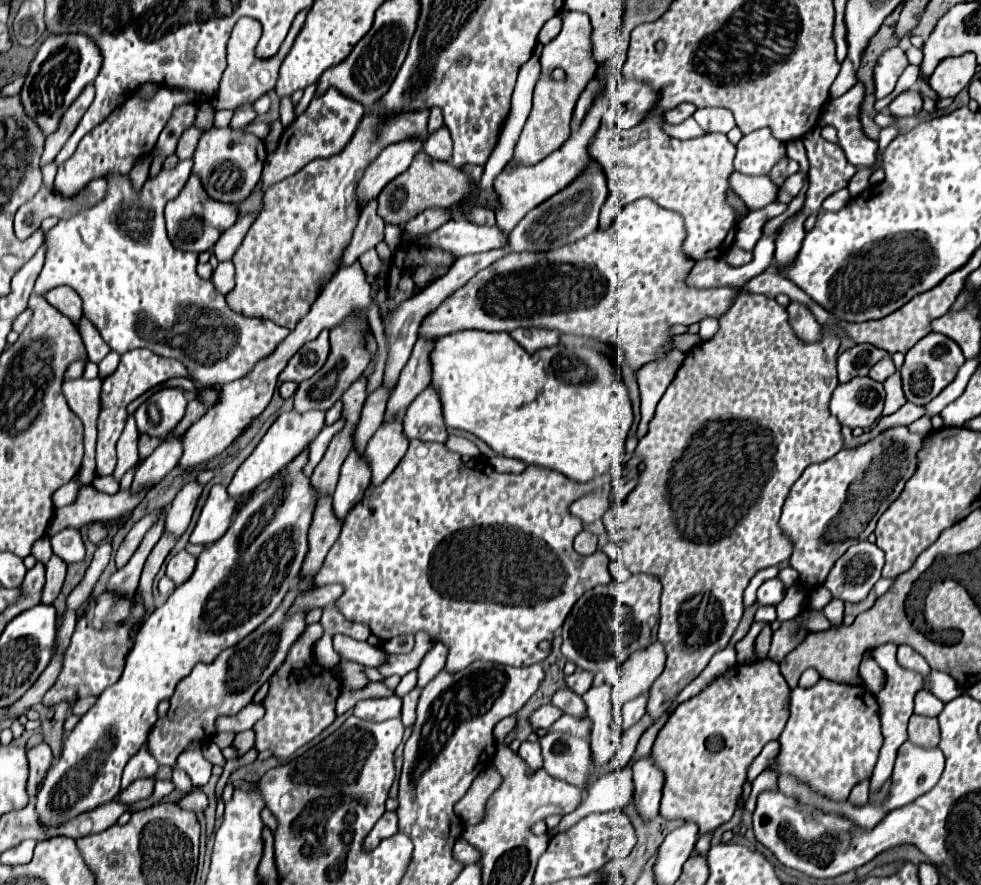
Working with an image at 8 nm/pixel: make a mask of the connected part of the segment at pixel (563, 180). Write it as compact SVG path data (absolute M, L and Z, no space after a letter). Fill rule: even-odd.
M602 94L598 96L598 100L592 104L592 108L588 110L586 118L584 118L584 124L572 132L570 140L562 144L560 150L552 152L552 156L540 160L538 164L532 164L532 166L518 166L518 168L512 168L512 170L502 170L500 176L494 180L494 190L498 194L498 210L496 210L496 220L498 220L498 228L504 232L504 234L510 234L512 228L532 210L536 208L538 204L542 204L544 200L548 200L550 196L554 196L556 192L560 192L566 184L570 184L578 172L588 164L588 154L586 154L586 146L588 146L588 140L592 138L592 134L596 132L598 128L598 120L604 116L604 112L608 110L608 102L610 102L610 96L608 94Z

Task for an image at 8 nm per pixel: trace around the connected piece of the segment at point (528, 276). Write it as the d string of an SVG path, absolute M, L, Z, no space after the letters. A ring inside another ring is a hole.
M640 198L628 206L622 208L622 212L618 214L616 222L606 228L606 230L596 230L592 234L588 234L586 238L574 242L574 244L568 244L568 246L562 246L562 248L556 248L556 250L550 250L550 252L514 252L514 254L506 254L504 258L496 260L494 264L490 264L488 268L480 270L472 280L468 280L468 284L464 284L462 288L458 288L452 296L448 296L444 300L444 304L440 304L440 308L436 308L436 312L430 312L424 320L424 324L420 324L420 332L418 336L428 336L428 338L438 338L438 336L446 336L446 334L452 334L452 332L458 332L458 330L464 330L464 328L478 328L478 330L488 330L488 332L512 332L516 328L554 328L554 330L560 330L564 334L576 334L576 336L584 336L584 338L592 338L592 340L598 340L602 344L608 344L608 346L616 346L624 352L626 356L626 364L632 368L632 370L638 370L642 364L646 362L652 362L654 356L656 356L656 350L658 348L672 348L670 346L670 326L672 324L684 324L684 326L690 326L694 322L700 322L704 316L714 316L718 318L720 312L728 310L730 302L732 302L732 296L736 294L738 288L710 288L710 290L698 290L698 288L690 288L684 284L690 268L694 266L694 260L690 260L684 252L682 252L682 242L686 238L686 230L684 230L684 222L682 222L682 216L676 214L676 212L670 212L670 210L664 210L660 208L654 200L648 200L648 198Z

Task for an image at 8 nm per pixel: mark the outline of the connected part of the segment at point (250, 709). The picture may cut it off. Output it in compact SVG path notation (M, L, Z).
M264 700L262 702L248 702L234 716L218 716L216 718L216 734L218 732L236 732L238 734L238 732L250 730L262 716L264 716Z

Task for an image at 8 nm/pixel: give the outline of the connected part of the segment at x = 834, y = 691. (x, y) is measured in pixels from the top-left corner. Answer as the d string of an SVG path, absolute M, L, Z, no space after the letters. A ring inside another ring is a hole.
M820 678L810 688L794 688L790 696L790 718L780 736L780 754L776 758L778 774L794 776L800 784L812 788L828 800L846 800L850 790L860 782L872 776L876 766L880 744L884 742L880 728L880 706L876 696L866 686L838 684L834 680Z

